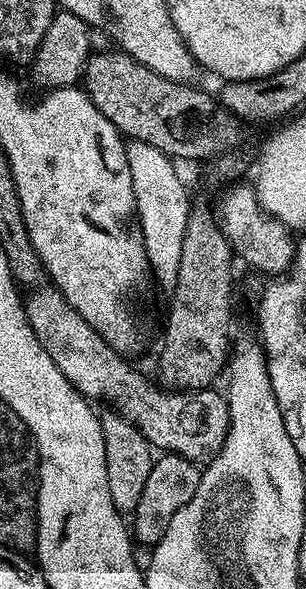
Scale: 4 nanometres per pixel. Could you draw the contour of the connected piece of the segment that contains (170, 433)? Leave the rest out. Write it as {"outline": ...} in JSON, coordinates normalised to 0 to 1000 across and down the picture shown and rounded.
{"outline":[[[147,482],[114,494],[118,499],[78,514],[78,528],[98,543],[98,557],[111,557],[111,570],[124,570],[124,584],[163,598],[163,611],[190,618],[203,638],[229,645],[229,652],[258,669],[271,669],[291,679],[330,676],[340,683],[366,683],[363,694],[392,703],[412,713],[425,713],[464,733],[464,740],[513,766],[578,771],[608,781],[644,788],[676,788],[712,774],[725,754],[745,739],[752,727],[752,699],[745,679],[729,667],[706,659],[670,662],[549,662],[533,660],[507,647],[497,649],[464,637],[444,635],[438,623],[408,611],[392,599],[317,560],[294,557],[268,537],[209,506],[199,492]]]}

